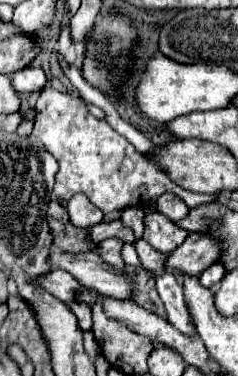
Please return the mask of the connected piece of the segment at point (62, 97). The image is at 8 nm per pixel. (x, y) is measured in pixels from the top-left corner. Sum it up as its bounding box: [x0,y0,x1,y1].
[32,87,214,213]

